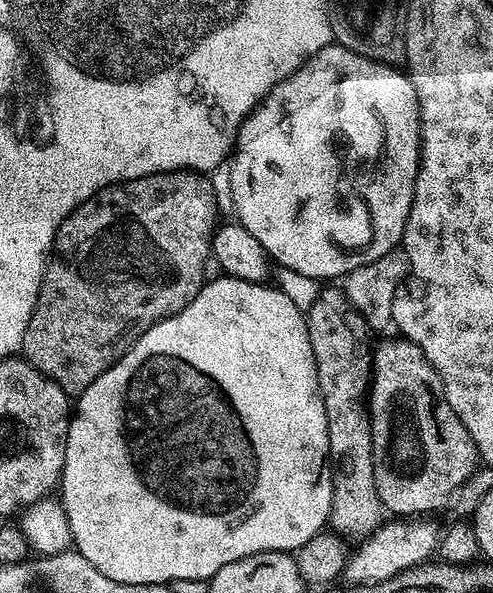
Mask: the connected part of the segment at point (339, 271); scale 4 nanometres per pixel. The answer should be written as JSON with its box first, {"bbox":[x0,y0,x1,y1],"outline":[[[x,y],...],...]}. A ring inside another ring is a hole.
{"bbox":[229,46,420,280],"outline":[[[326,46],[308,62],[303,63],[298,70],[292,72],[284,82],[278,82],[239,126],[233,153],[229,158],[234,217],[240,226],[244,226],[255,237],[257,244],[265,248],[272,263],[278,264],[282,269],[301,272],[301,276],[320,280],[342,279],[349,272],[373,260],[381,260],[385,252],[396,249],[402,243],[405,224],[409,220],[409,208],[413,204],[413,192],[419,171],[420,145],[419,101],[410,77],[402,69],[374,62],[344,46]]]}

